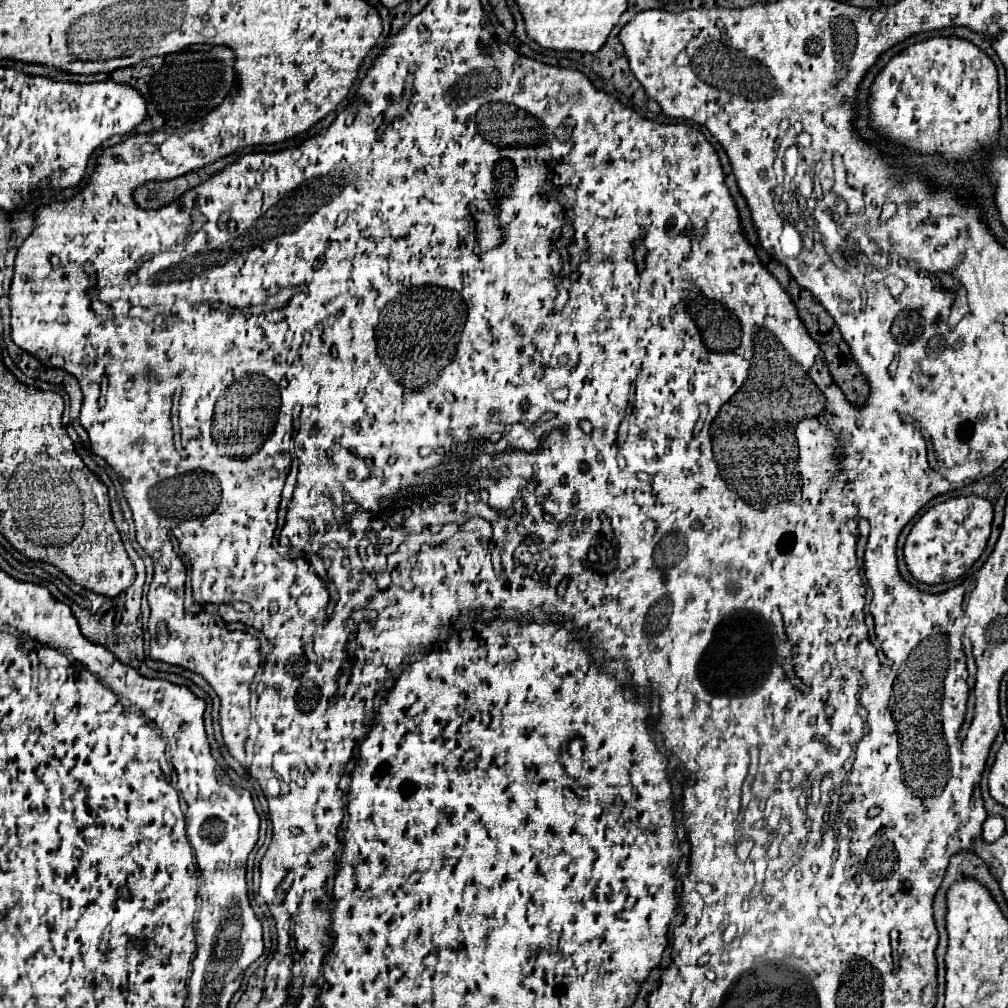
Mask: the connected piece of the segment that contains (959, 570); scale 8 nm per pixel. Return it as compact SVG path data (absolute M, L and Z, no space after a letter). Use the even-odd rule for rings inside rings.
M955 497L933 505L911 529L903 553L911 575L927 585L955 581L981 557L991 535L993 505L983 497Z

